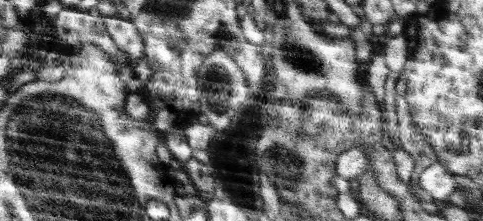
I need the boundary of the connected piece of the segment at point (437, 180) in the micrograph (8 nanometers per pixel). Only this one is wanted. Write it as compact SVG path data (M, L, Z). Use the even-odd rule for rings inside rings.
M439 161L423 169L418 180L418 184L432 195L435 201L448 200L451 193L463 183L459 175L455 175Z

